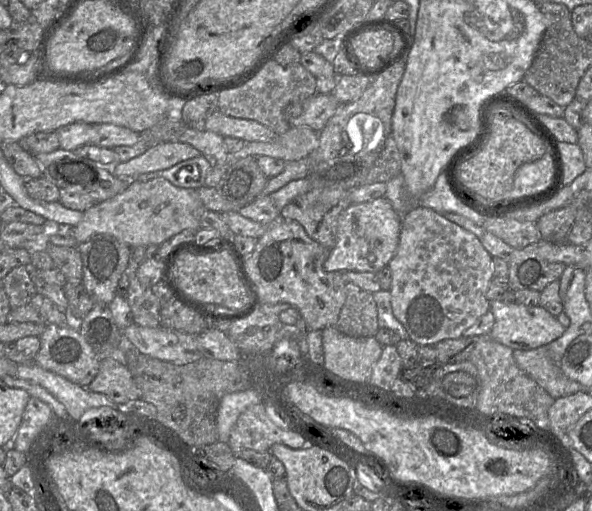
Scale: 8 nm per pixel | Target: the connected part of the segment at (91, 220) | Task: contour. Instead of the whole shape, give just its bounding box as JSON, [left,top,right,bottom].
[72,177,205,248]

